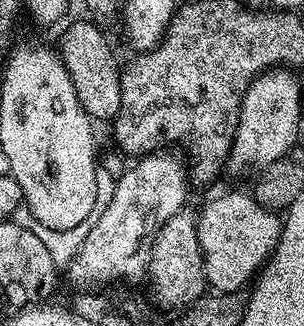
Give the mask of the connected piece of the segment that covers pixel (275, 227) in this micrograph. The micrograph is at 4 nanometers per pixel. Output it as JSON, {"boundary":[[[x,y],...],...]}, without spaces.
{"boundary":[[[249,192],[214,197],[202,213],[200,209],[197,218],[202,269],[206,272],[207,286],[218,293],[238,293],[246,284],[249,286],[269,261],[282,234],[283,218],[275,210],[265,209]]]}

